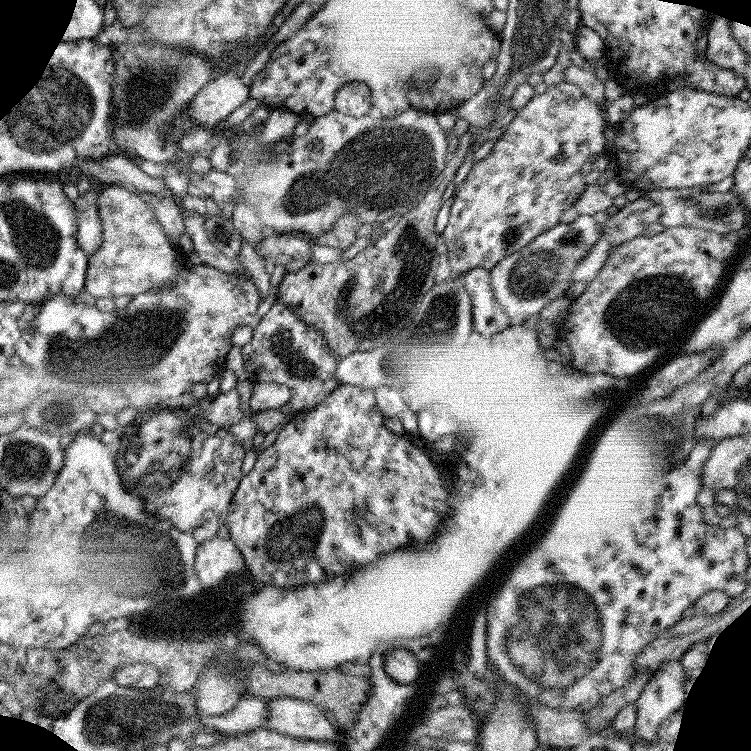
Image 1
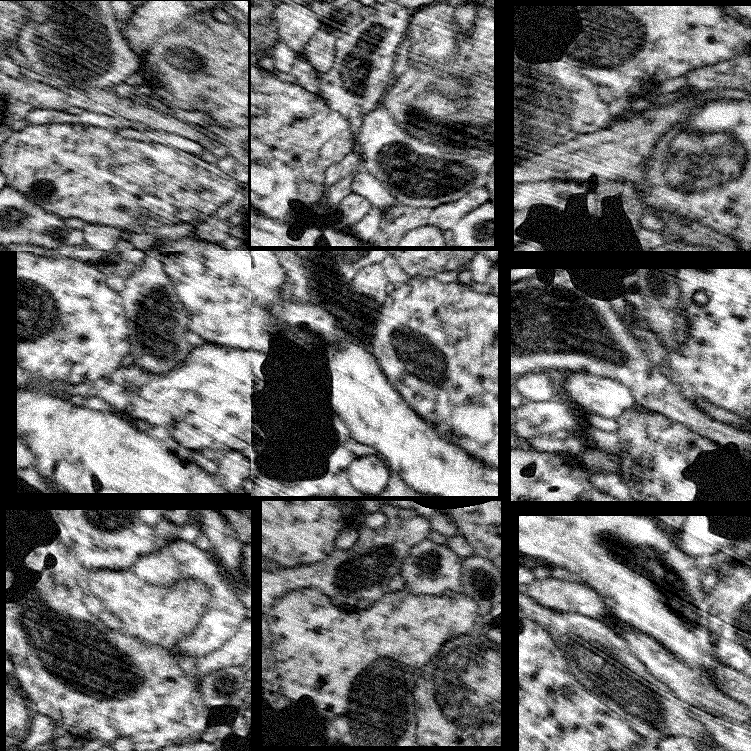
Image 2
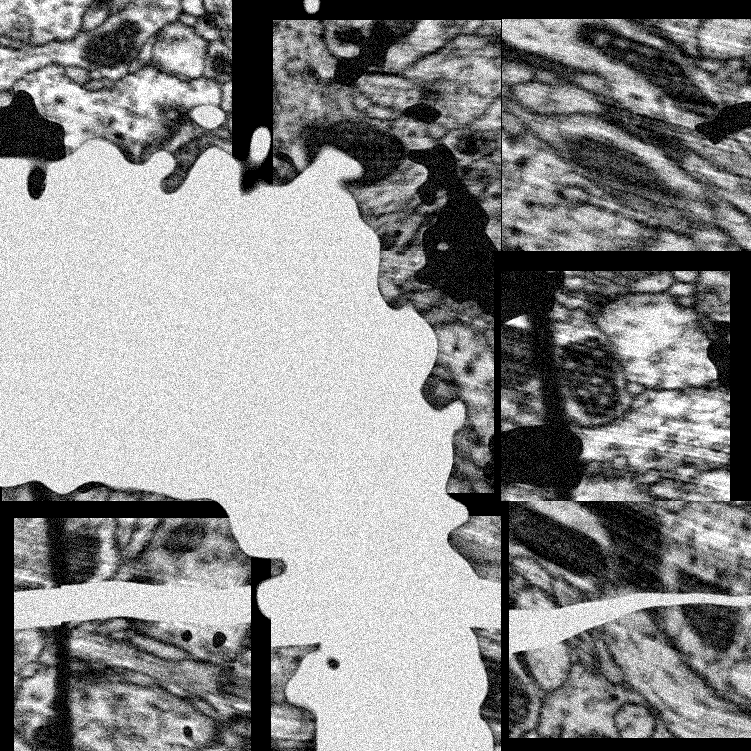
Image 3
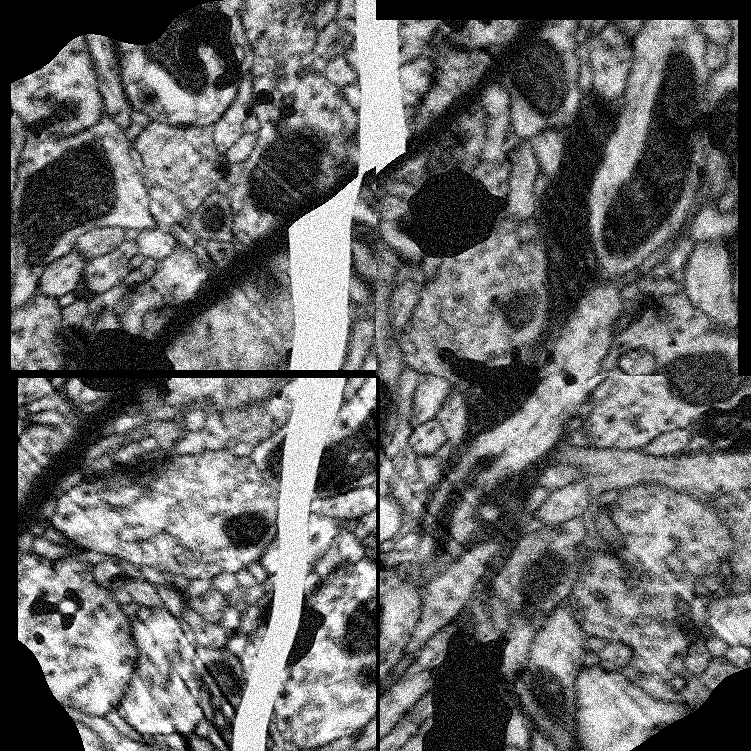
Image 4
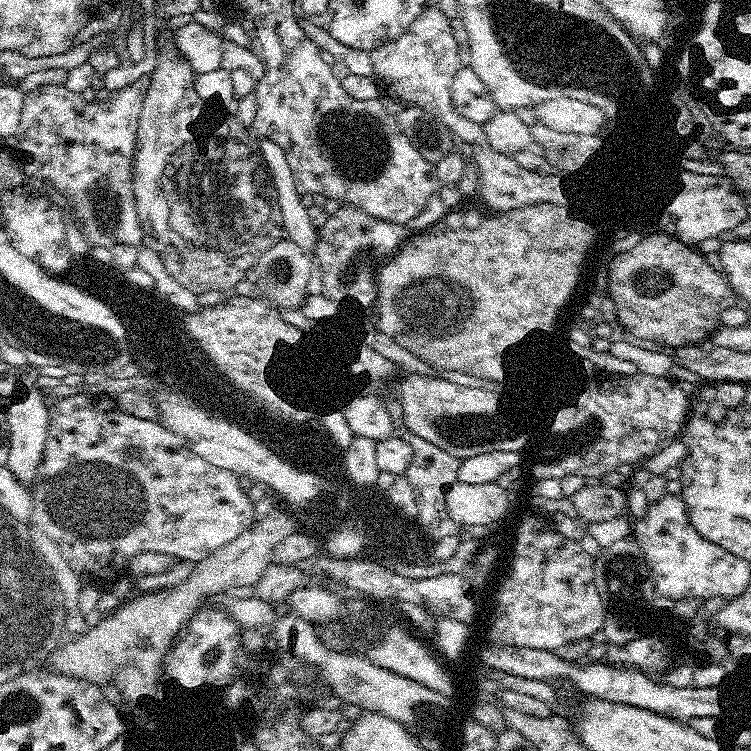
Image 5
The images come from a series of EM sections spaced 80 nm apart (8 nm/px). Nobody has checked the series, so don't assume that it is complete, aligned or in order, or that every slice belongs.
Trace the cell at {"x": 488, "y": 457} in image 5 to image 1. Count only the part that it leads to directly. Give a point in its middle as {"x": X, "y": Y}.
{"x": 488, "y": 318}

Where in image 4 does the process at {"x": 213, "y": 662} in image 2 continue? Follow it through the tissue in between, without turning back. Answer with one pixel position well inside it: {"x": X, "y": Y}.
{"x": 165, "y": 207}

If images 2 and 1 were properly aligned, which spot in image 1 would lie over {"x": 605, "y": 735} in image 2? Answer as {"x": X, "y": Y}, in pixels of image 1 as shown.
{"x": 666, "y": 503}

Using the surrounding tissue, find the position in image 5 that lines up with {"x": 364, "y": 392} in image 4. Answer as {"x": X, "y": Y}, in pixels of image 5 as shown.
{"x": 440, "y": 385}

